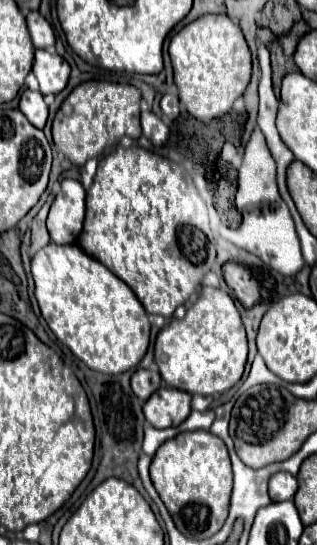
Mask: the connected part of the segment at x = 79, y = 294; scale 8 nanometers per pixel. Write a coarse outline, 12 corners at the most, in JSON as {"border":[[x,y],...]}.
{"border":[[79,246],[31,258],[51,332],[121,374],[149,346],[133,290]]}

